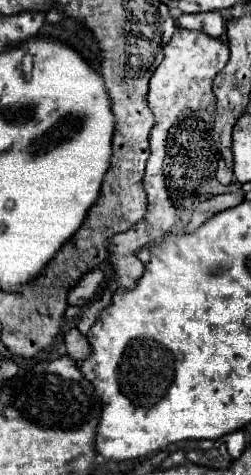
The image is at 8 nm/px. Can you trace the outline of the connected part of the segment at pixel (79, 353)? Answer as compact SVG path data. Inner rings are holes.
M73 328L65 334L65 344L67 344L67 352L73 360L83 362L91 354L91 348L89 348L91 344L87 342L85 334L81 334L77 328Z

